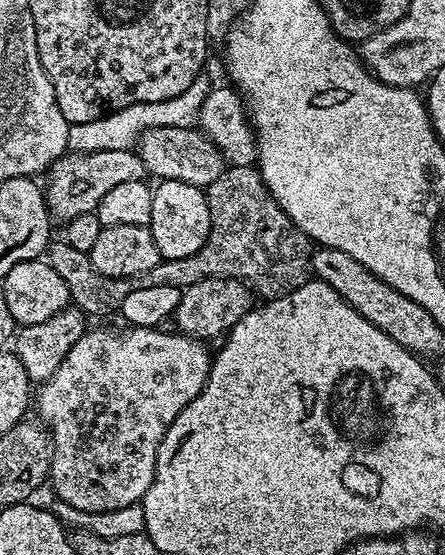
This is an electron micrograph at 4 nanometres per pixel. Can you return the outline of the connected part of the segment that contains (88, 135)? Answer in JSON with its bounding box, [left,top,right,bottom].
[69,74,211,152]

